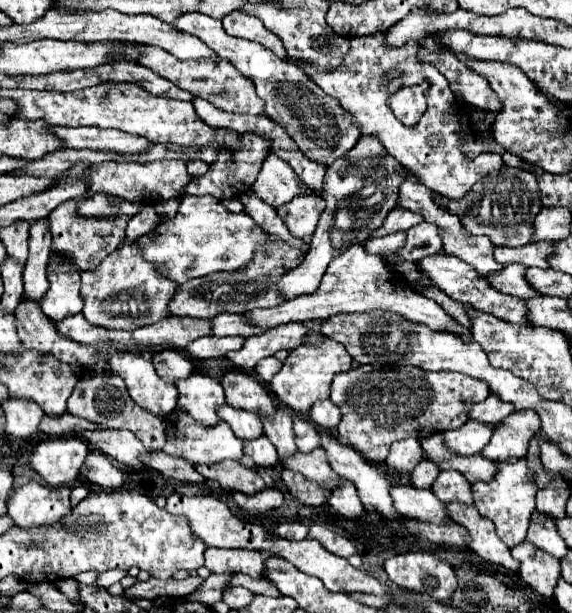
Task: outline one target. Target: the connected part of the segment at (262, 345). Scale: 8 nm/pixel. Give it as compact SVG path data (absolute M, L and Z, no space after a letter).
M289 323L273 327L261 335L251 335L245 339L243 347L237 351L225 353L225 357L235 363L241 371L253 371L261 357L269 357L279 349L293 351L301 345L301 339L313 329L319 331L321 323Z

